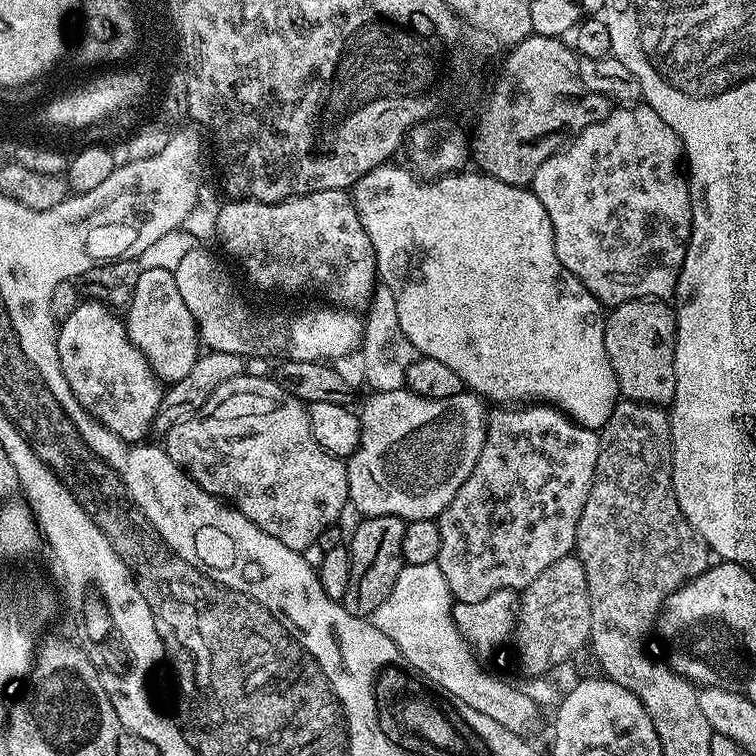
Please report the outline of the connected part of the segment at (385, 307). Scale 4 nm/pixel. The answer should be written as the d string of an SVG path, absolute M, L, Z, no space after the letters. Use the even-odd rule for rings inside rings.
M377 283L372 298L366 308L364 316L364 334L361 340L360 355L364 366L364 376L369 389L375 392L389 392L405 387L407 373L419 352L398 325L398 310L394 301L394 294L385 284Z

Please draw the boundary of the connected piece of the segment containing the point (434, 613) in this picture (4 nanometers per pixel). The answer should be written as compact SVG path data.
M430 562L421 565L405 563L396 573L394 590L386 594L386 602L378 606L370 619L386 638L390 638L390 642L394 642L394 646L398 646L402 657L417 668L428 684L437 684L444 691L441 693L451 699L466 702L466 706L478 710L478 714L494 718L494 722L506 726L510 734L531 737L540 722L541 705L533 702L523 690L516 689L515 692L504 681L484 672L477 653L458 630L452 617L453 607L452 591L439 566Z

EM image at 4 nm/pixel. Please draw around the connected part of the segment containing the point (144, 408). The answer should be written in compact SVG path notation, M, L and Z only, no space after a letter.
M88 298L81 302L68 317L59 321L56 333L58 362L62 366L66 382L70 384L70 390L78 398L80 405L118 438L122 438L128 444L139 444L147 437L144 435L152 432L152 423L158 414L166 388L154 374L142 350L138 350L130 342L127 323L116 316L119 315L99 300Z

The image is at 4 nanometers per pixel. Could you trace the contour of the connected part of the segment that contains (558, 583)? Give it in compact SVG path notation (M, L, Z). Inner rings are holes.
M575 555L563 556L554 562L554 566L546 566L530 586L526 586L519 593L518 607L516 609L516 631L514 633L514 644L516 640L516 660L520 668L525 672L525 677L540 678L551 668L564 664L580 647L587 645L590 641L590 598L586 586L586 570L582 562Z

